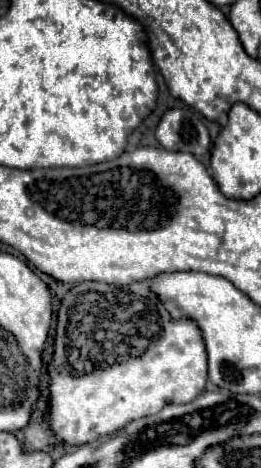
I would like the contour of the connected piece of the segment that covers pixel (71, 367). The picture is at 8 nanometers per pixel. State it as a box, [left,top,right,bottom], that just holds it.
[46,280,206,446]

